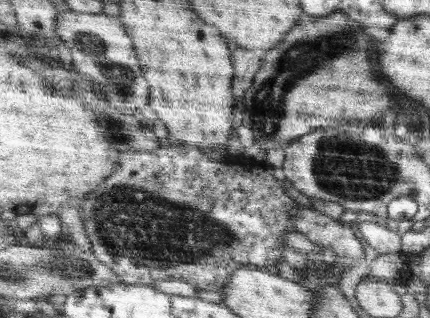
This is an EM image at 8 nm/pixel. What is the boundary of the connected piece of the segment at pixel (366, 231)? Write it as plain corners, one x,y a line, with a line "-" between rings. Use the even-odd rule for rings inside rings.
365,221
355,227
365,243
371,245
380,255
403,251
403,237
394,226

